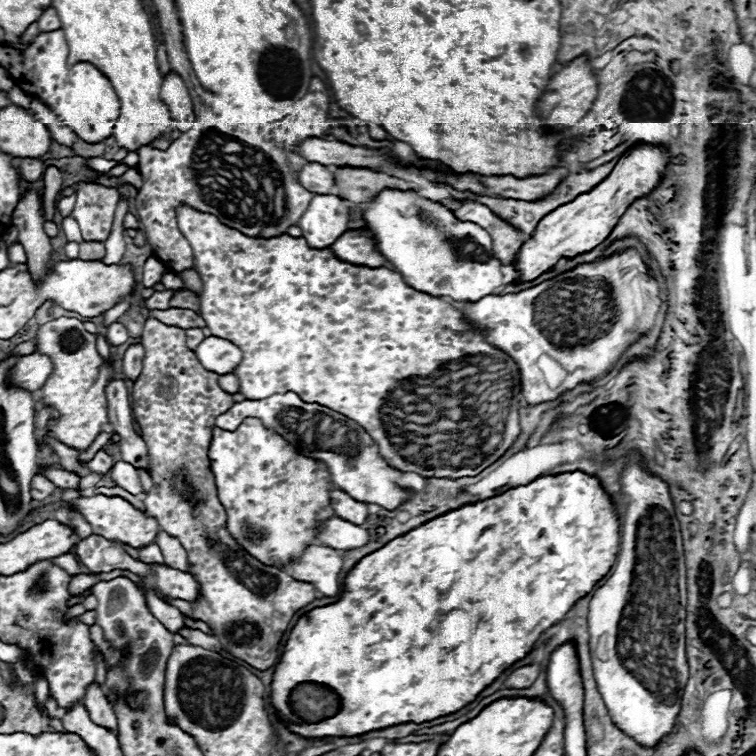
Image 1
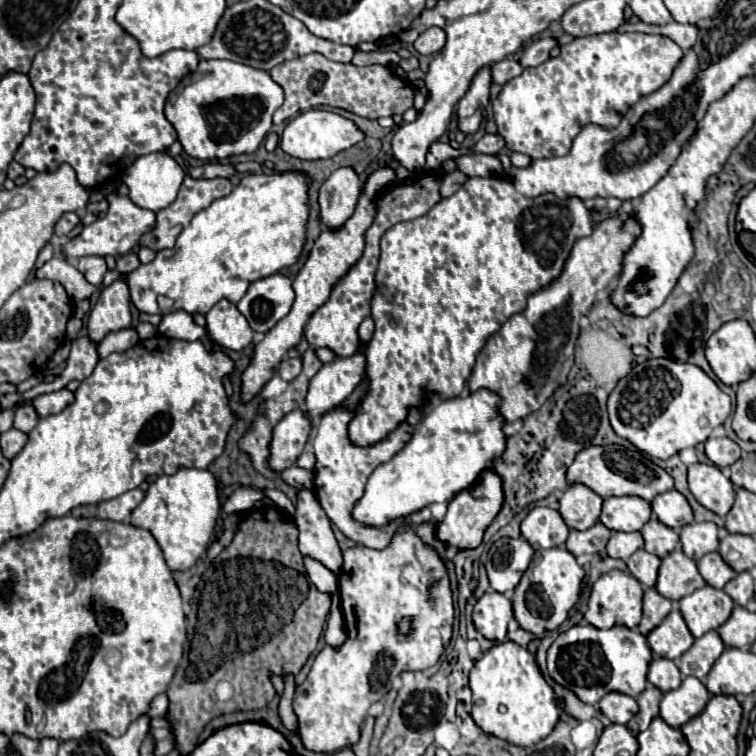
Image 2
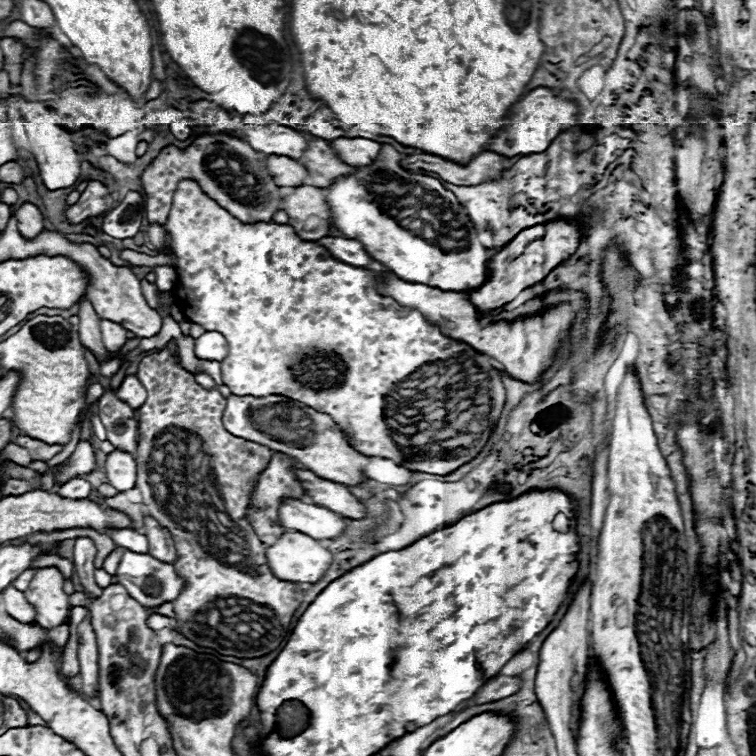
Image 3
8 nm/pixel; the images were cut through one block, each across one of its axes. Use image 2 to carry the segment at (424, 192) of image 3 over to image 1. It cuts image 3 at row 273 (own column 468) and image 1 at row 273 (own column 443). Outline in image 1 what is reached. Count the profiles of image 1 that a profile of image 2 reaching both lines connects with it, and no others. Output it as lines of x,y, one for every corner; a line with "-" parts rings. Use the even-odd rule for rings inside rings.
382,190
380,196
372,200
372,206
364,210
362,216
378,242
378,250
402,274
404,282
416,288
418,292
426,292
436,298
448,296
454,302
478,302
480,298
494,294
502,286
502,262
494,256
490,236
474,222
456,220
450,208
420,198
414,192

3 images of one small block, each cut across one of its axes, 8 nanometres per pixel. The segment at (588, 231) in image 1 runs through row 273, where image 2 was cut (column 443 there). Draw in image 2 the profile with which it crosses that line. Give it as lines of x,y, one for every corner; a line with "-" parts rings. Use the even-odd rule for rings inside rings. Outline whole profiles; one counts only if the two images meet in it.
484,470
480,474
478,482
474,482
474,486
462,490
462,494
456,494
454,500
448,504
448,512
446,512
444,520
436,528
438,540
444,542
446,546
454,546
458,550
478,548
482,544
484,530
490,526
494,516
500,512
502,500
504,500
504,494
502,494
500,476
494,474
492,470

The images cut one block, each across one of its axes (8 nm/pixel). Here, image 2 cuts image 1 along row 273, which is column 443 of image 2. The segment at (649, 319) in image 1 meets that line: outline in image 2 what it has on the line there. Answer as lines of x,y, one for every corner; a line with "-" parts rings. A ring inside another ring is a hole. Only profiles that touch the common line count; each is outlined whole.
414,530
398,532
392,538
390,546
382,552
370,552
356,546
344,550
342,556
344,566
338,578
338,588
348,638
340,648
324,646
324,650
318,652
306,682
296,686
294,694
294,712
298,716
298,734
302,738
302,744
312,752
326,754
354,746
358,742
360,724
364,722
368,708
390,692
392,678
396,678
404,670
424,670
438,662
440,654
450,644
454,622
452,592
446,568
438,554
430,552
430,548
422,544
-
404,616
414,618
414,632
408,638
398,636
398,622
-
384,658
390,658
390,664
382,664

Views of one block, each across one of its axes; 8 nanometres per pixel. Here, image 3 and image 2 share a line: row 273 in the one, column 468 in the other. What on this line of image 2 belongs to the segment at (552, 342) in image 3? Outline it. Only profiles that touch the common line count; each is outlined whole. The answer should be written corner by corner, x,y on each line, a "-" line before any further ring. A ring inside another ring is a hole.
628,214
600,222
588,238
580,238
572,246
562,274
542,290
530,294
526,310
514,314
488,338
476,358
468,384
472,392
488,388
502,396
502,416
506,422
536,412
566,382
574,364
574,346
580,332
578,322
594,304
596,294
616,278
622,268
622,254
632,246
636,236
638,224

